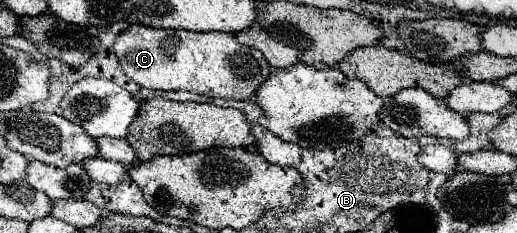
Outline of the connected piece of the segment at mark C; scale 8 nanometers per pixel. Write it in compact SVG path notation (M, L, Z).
M131 25L115 39L113 51L123 67L123 73L147 89L161 91L193 91L223 99L251 99L257 87L271 73L265 57L251 47L245 47L227 33L195 33L175 29L155 29L145 25Z

